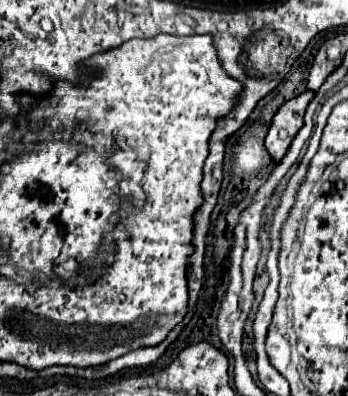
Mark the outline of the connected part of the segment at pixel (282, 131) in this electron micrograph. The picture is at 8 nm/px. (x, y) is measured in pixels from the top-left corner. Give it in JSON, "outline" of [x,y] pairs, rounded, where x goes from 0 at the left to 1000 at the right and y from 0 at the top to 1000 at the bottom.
{"outline":[[[871,230],[848,250],[819,255],[802,270],[802,280],[790,285],[779,321],[773,321],[773,336],[761,346],[761,371],[784,391],[790,407],[802,407],[819,391],[836,351],[848,346],[848,336],[871,316],[876,270],[899,250],[899,240],[905,240],[899,230]]]}

